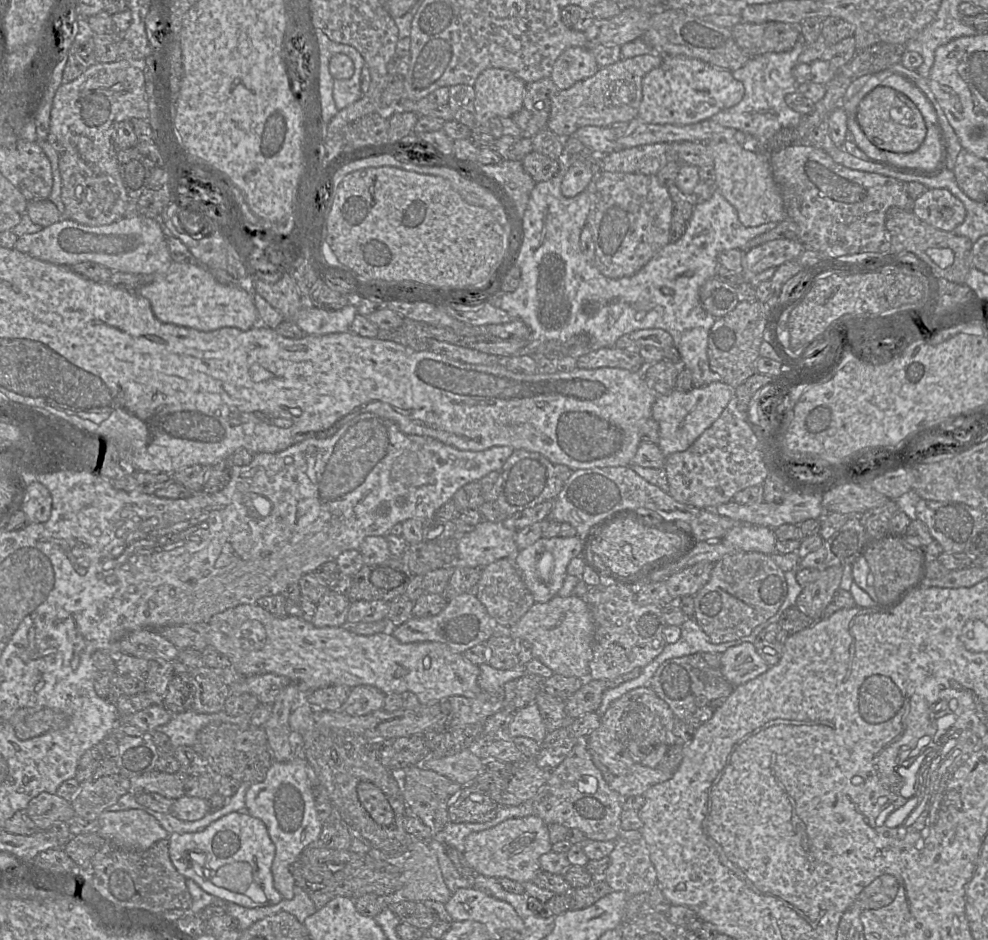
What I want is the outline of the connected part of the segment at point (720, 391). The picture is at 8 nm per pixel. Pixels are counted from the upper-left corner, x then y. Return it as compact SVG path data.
M715 381L702 387L683 392L677 389L669 394L659 395L652 406L652 418L659 424L658 446L668 457L687 450L722 414L736 388L723 381Z

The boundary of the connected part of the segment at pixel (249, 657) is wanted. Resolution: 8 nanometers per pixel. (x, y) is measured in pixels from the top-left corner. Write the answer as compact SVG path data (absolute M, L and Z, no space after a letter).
M241 604L215 614L208 622L209 645L224 654L232 664L232 669L243 676L276 674L292 681L272 704L272 713L264 725L273 761L288 762L294 758L294 749L301 749L301 736L291 731L289 719L295 706L307 694L317 689L338 685L354 688L358 685L370 685L384 694L412 692L420 704L433 704L446 701L450 697L464 696L474 698L482 690L478 685L479 666L465 659L463 654L450 649L446 644L426 641L402 643L390 630L373 635L358 635L346 626L318 628L312 622L288 615L284 618L273 616L258 604Z

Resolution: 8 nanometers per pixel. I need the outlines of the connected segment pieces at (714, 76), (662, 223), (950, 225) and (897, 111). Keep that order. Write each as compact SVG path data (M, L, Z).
M663 55L662 64L648 72L642 79L642 100L638 117L649 124L695 124L711 119L718 112L738 104L744 93L744 85L733 77L731 71L682 55Z
M597 171L586 188L590 198L589 225L595 243L594 265L611 279L630 277L670 243L674 202L657 175Z
M927 189L914 200L913 213L928 225L951 232L966 217L962 202L946 189Z
M877 86L860 101L856 120L872 144L895 153L916 151L927 133L923 116L916 105L903 93L887 86Z

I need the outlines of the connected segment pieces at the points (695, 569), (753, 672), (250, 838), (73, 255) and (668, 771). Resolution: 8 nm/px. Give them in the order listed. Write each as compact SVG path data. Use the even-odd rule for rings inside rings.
M702 561L678 571L666 580L669 594L674 599L694 596L709 581L714 564Z
M750 642L728 648L721 656L721 665L724 677L733 687L756 678L770 667Z
M246 809L222 816L202 831L169 834L168 840L174 867L205 892L246 908L275 905L283 899L274 887L271 870L275 844L264 822L250 815ZM193 851L205 855L203 865L191 858Z
M141 215L124 216L110 225L88 226L79 224L73 220L62 218L41 231L26 234L18 238L14 249L28 254L41 261L60 266L73 266L82 262L93 262L110 269L112 272L123 272L137 275L155 275L167 270L172 259L167 247L166 238L170 235L166 225L161 226L156 219L146 218Z
M650 686L631 690L611 703L599 727L586 737L586 745L594 765L612 790L625 798L643 795L650 787L673 776L685 746L673 734L676 720L668 704Z

